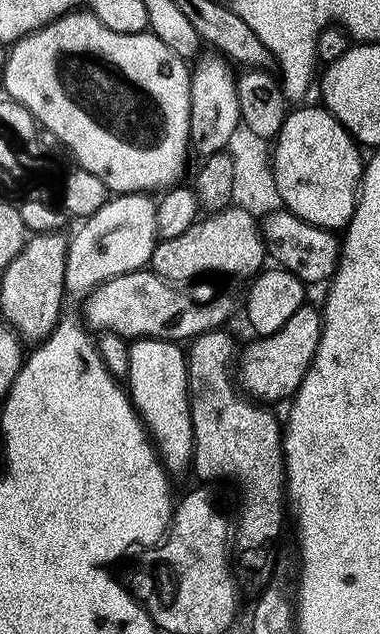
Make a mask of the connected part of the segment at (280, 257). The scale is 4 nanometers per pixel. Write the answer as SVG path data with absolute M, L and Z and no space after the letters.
M285 209L261 216L260 226L269 258L277 266L290 271L307 285L325 284L333 279L334 270L342 260L342 240L331 228L312 225Z

